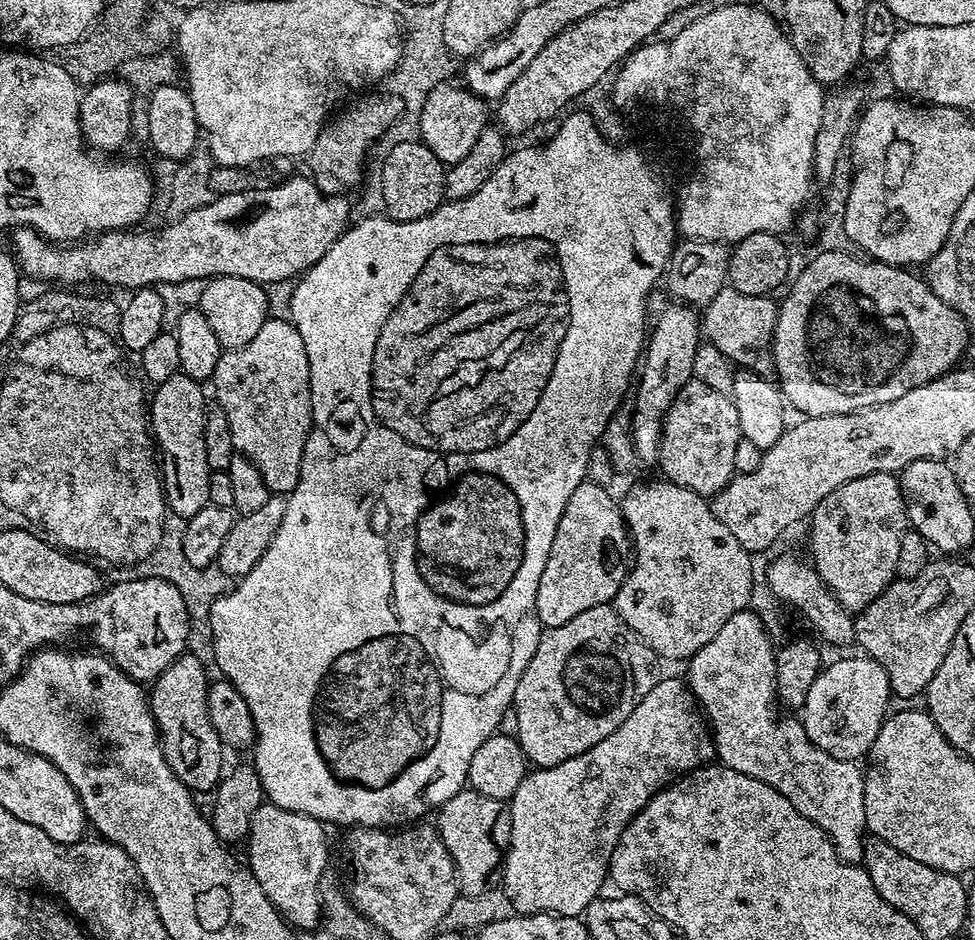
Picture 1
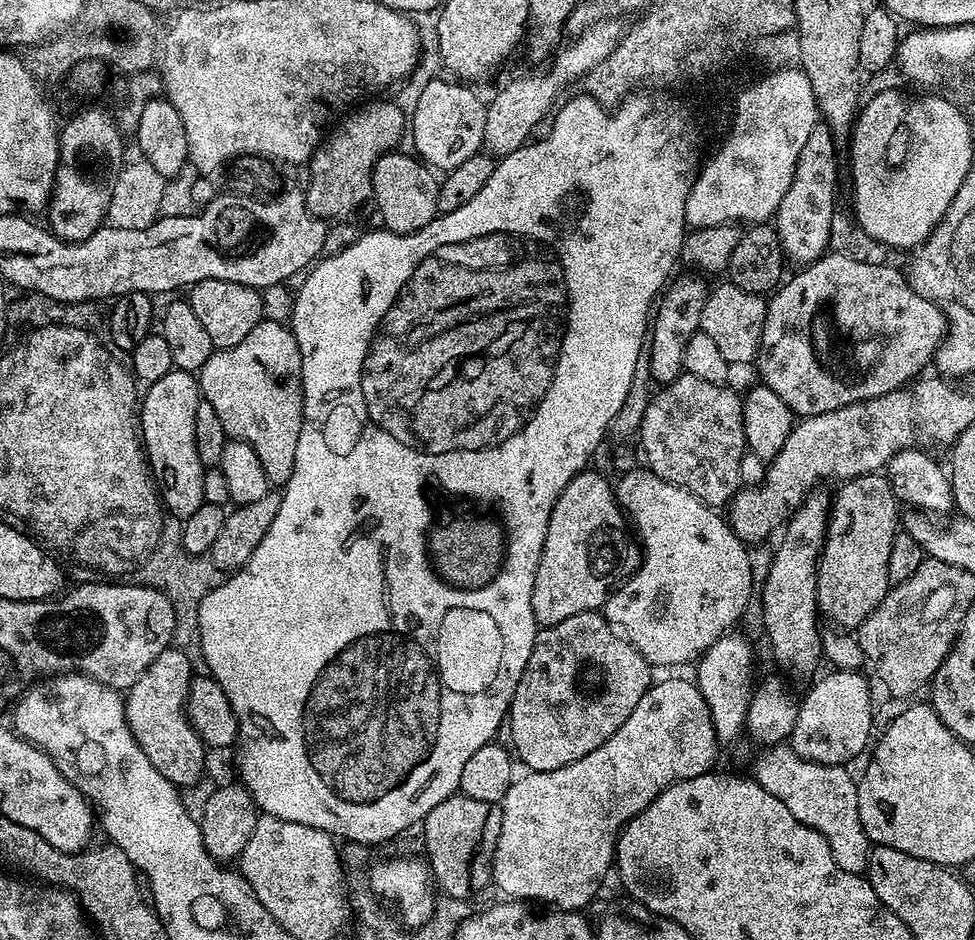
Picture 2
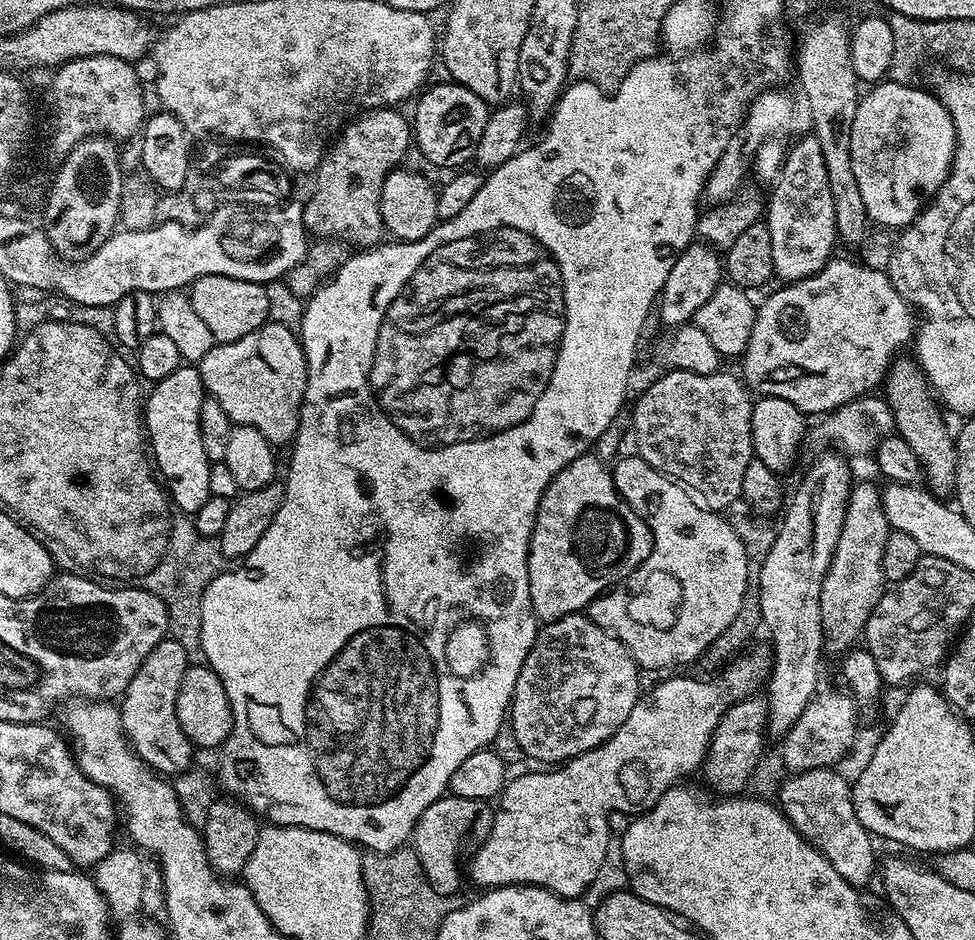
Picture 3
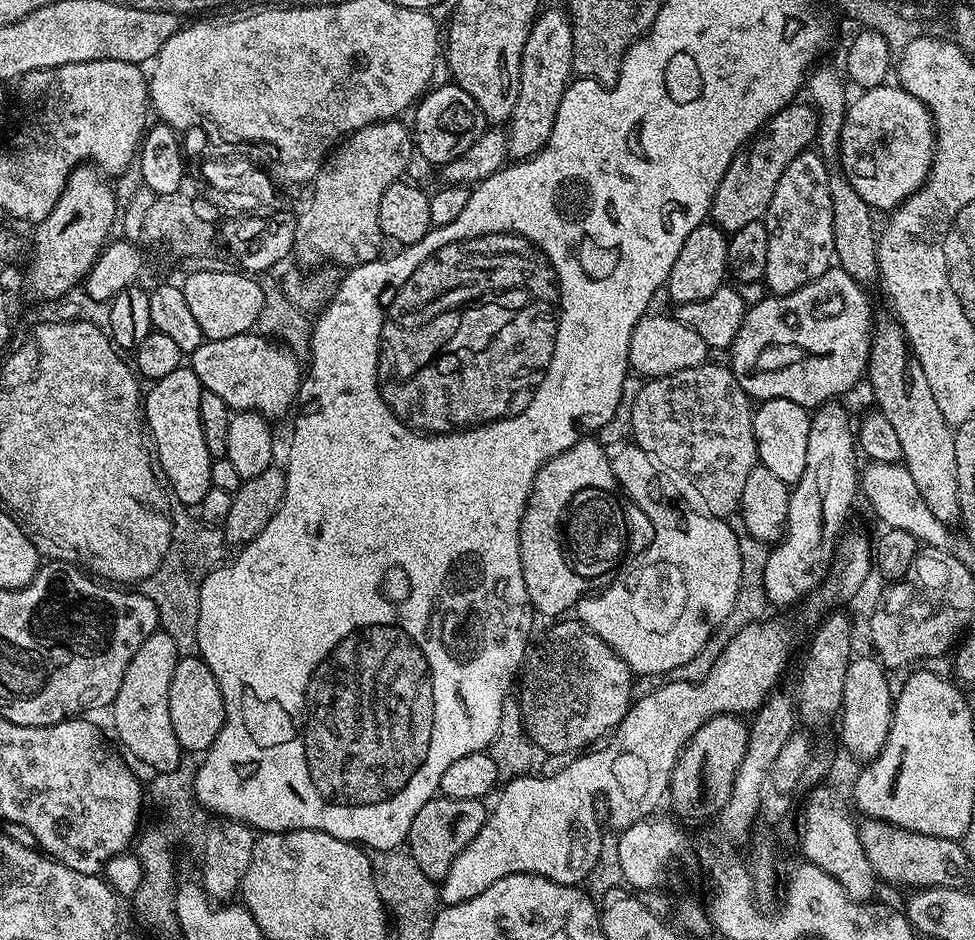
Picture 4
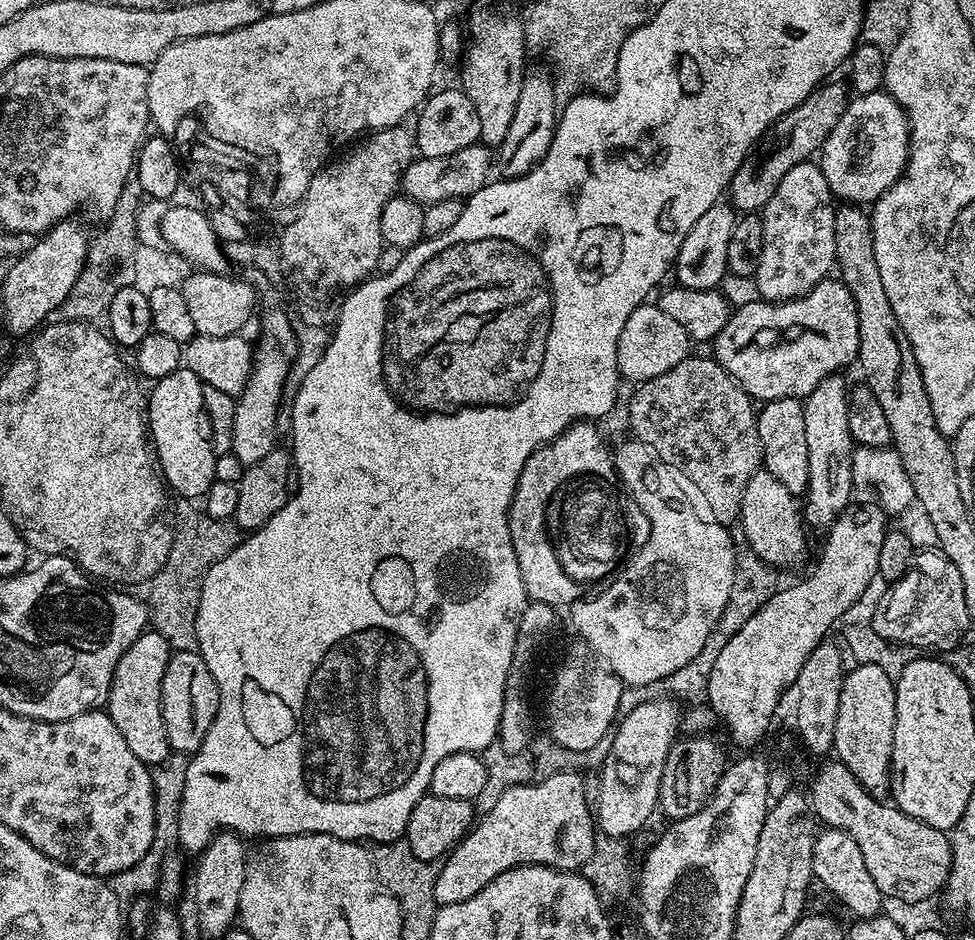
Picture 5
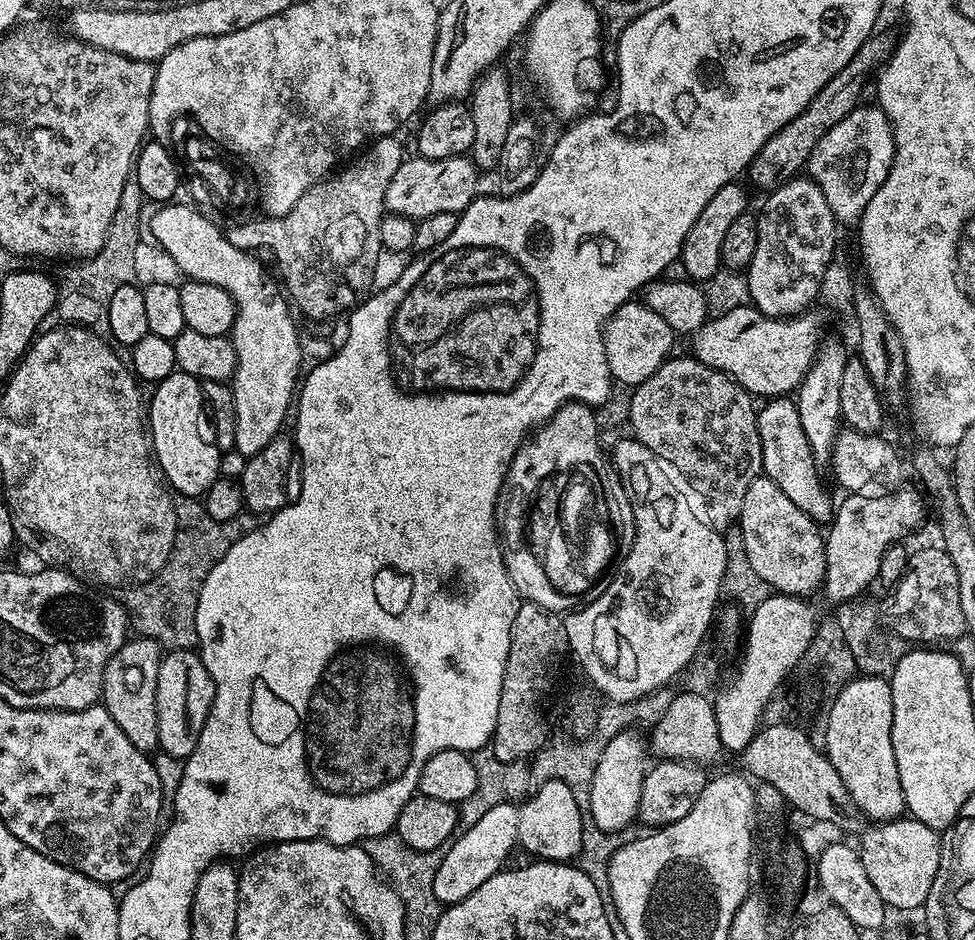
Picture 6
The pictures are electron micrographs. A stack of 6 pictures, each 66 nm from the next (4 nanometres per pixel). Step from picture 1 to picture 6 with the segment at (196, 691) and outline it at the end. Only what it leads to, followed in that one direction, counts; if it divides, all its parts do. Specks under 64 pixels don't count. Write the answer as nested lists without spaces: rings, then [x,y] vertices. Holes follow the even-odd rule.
[[[137,635],[125,640],[124,644],[110,658],[104,671],[102,682],[102,706],[118,722],[118,730],[138,746],[138,750],[152,754],[159,749],[158,710],[156,709],[156,687],[158,686],[158,666],[162,646],[149,636]]]

